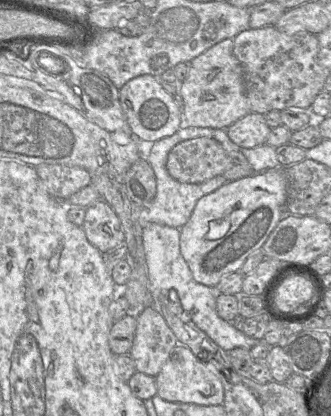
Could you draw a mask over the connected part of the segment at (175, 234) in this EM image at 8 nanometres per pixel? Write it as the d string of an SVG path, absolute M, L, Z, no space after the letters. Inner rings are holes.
M145 223L142 235L148 266L149 288L153 305L160 312L162 304L170 302L170 290L174 290L181 307L190 315L191 320L224 351L228 352L234 348L251 349L258 344L267 344L263 338L251 338L218 316L216 299L219 294L215 287L203 285L194 279L180 251L180 229L160 223Z

